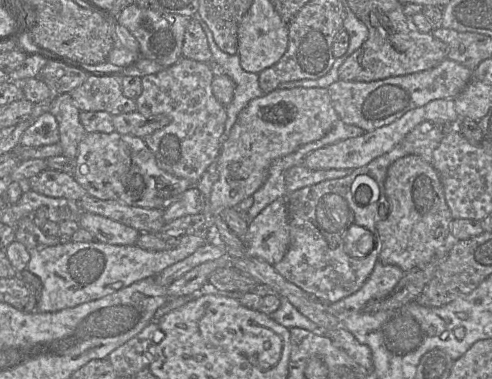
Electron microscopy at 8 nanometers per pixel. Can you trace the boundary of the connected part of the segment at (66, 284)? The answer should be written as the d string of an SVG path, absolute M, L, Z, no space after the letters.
M185 235L177 240L177 244L163 251L148 251L135 245L111 245L98 241L92 242L72 242L63 240L61 243L42 249L29 250L30 260L27 270L36 275L42 284L42 289L38 294L37 310L40 312L56 312L65 308L72 308L100 299L112 294L124 287L127 287L142 279L155 277L165 268L188 257L197 248L205 244L204 235Z

